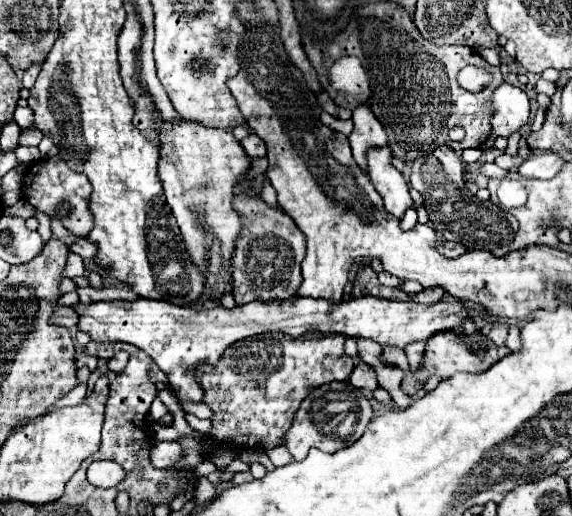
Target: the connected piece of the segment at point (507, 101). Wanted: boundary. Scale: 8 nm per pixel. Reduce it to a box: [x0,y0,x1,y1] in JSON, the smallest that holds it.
[491,83,529,137]

